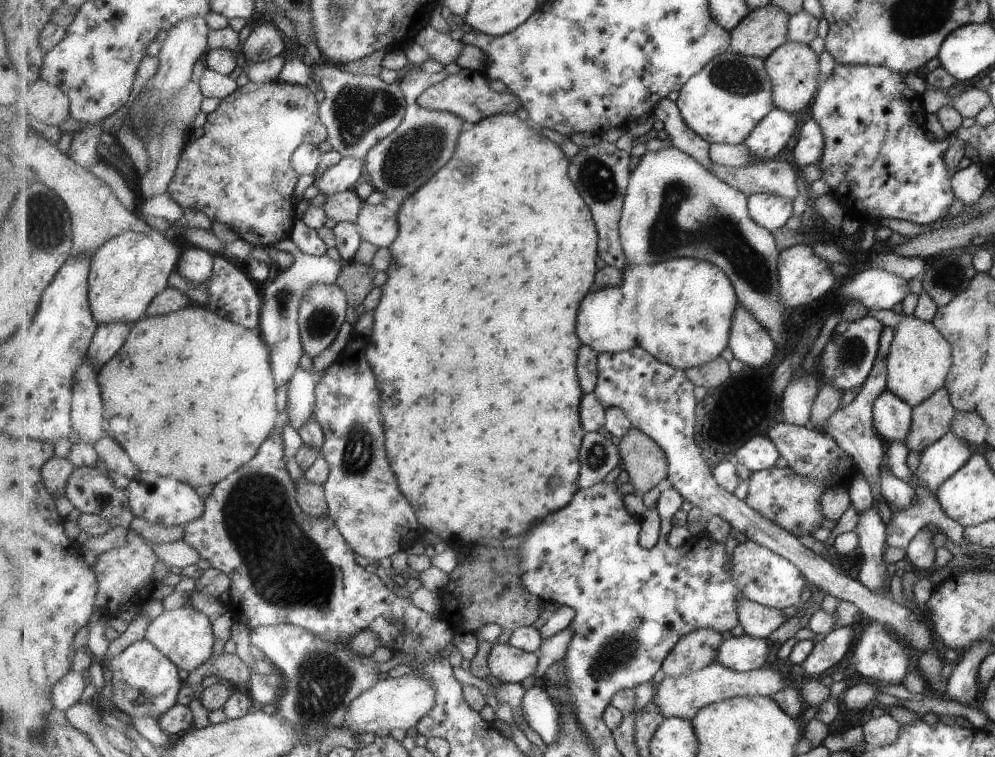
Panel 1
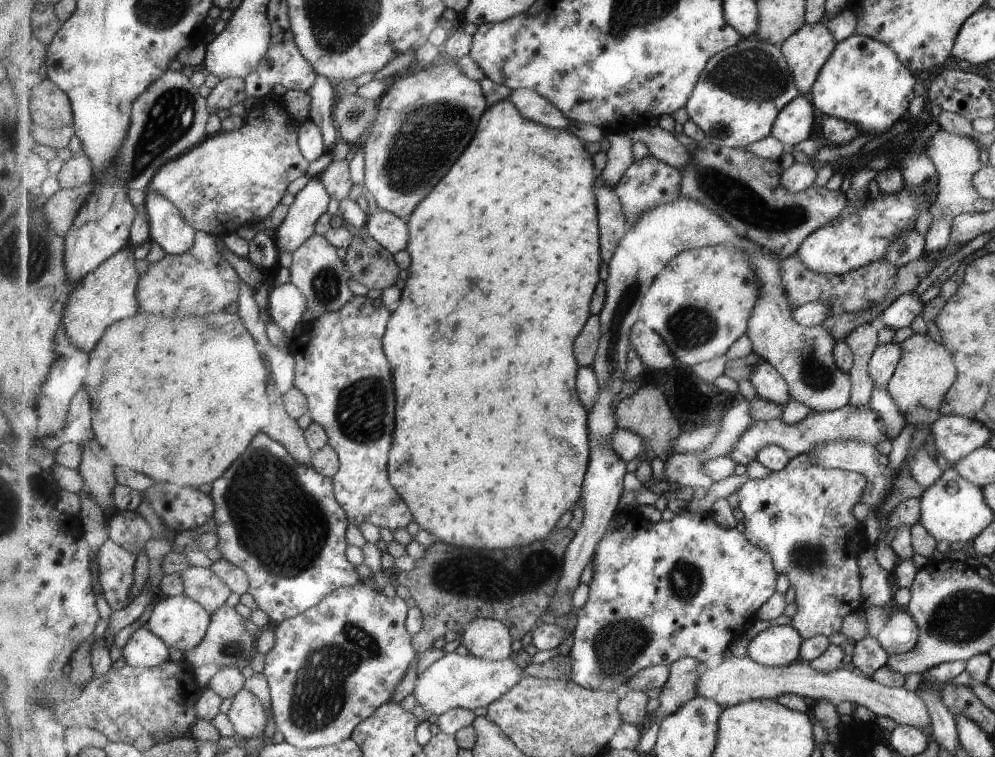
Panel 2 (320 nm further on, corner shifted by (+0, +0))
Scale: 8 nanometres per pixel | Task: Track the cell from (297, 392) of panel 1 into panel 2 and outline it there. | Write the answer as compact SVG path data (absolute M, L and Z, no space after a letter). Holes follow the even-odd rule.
M291 283L277 284L270 290L266 317L287 332L288 343L294 337L295 326L302 324L301 318L305 310L308 310L306 301L301 290Z

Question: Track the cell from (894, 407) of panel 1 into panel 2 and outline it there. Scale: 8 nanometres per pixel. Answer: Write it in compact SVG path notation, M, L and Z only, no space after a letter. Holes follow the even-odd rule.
M883 344L873 350L867 364L867 376L871 380L872 388L888 387L895 366L901 357L898 344Z

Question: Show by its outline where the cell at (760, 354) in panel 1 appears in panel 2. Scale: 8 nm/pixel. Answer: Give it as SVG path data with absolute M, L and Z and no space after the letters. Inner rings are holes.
M759 355L759 362L755 364L750 381L757 395L764 400L785 407L792 402L789 384L783 380L779 370L767 358Z

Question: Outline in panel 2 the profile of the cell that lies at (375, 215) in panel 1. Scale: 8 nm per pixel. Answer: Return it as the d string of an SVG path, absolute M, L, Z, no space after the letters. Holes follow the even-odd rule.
M377 208L365 226L369 233L393 255L402 252L409 246L408 221L390 212Z

